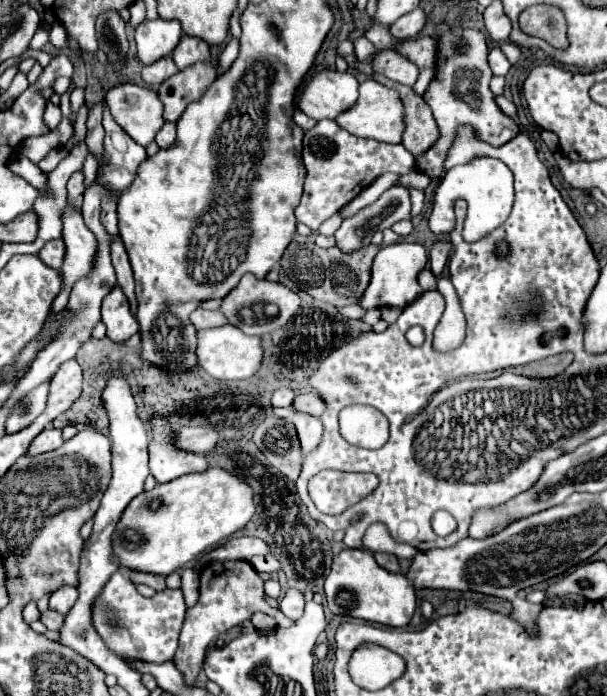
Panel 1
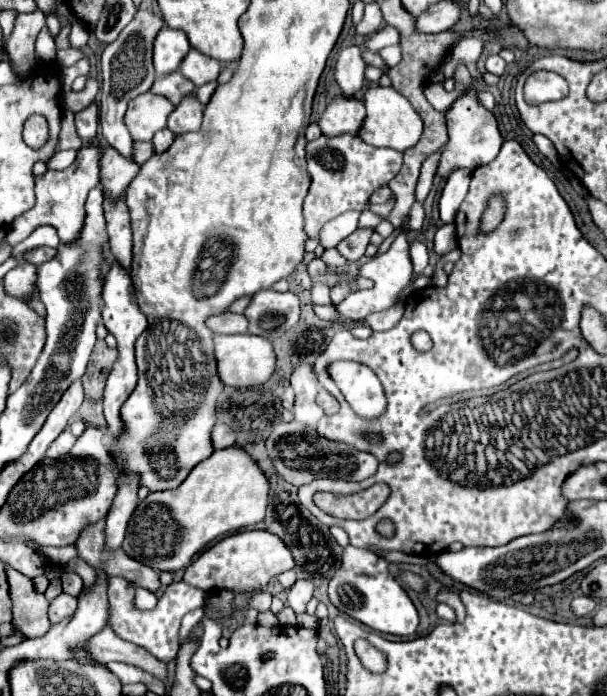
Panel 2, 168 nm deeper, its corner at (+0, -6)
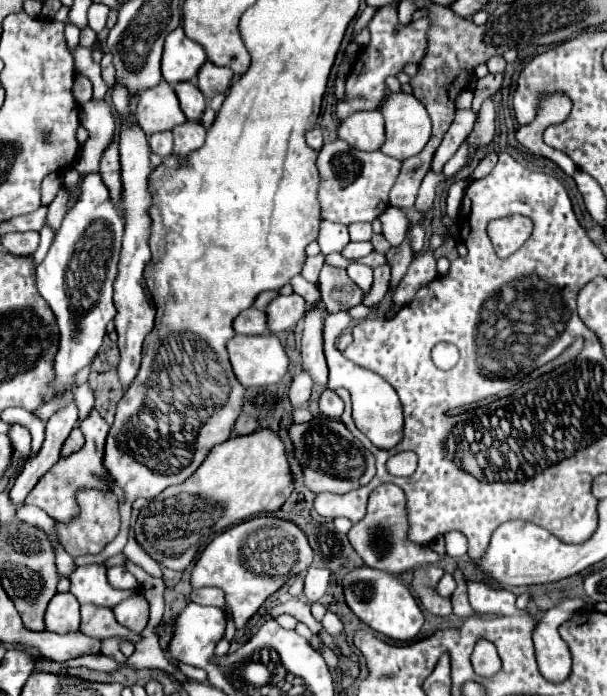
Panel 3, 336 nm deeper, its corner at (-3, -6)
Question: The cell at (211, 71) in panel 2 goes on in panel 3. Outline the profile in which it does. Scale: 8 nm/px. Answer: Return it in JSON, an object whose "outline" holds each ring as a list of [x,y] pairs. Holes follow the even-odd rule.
{"outline":[[[205,61],[205,65],[199,69],[199,73],[195,77],[195,83],[201,89],[201,93],[205,95],[205,99],[211,99],[215,93],[225,93],[229,89],[231,77],[233,77],[231,69]]]}

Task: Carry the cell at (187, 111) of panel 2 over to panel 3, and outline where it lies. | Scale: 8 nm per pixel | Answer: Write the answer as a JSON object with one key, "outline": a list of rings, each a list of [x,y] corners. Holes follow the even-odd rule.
{"outline":[[[185,121],[173,129],[175,147],[173,153],[185,157],[193,149],[199,149],[205,143],[205,127],[201,121]]]}

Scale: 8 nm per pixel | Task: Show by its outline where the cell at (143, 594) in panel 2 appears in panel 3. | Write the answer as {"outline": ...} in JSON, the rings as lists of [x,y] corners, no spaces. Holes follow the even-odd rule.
{"outline":[[[137,593],[133,597],[127,597],[119,605],[115,605],[113,613],[119,625],[135,633],[141,633],[149,623],[149,601],[145,599],[145,595]]]}

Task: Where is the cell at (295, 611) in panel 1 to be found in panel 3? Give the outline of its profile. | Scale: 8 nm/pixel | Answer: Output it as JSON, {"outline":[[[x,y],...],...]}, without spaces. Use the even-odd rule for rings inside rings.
{"outline":[[[309,567],[307,577],[305,577],[305,589],[303,589],[303,597],[313,603],[319,601],[325,593],[329,585],[329,571],[327,569],[317,569],[317,567]]]}

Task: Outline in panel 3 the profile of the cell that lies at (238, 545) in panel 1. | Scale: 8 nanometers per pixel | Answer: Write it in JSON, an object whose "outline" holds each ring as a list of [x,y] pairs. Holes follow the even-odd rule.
{"outline":[[[255,517],[217,535],[205,547],[191,571],[191,587],[199,589],[213,585],[223,589],[235,625],[243,627],[261,603],[289,579],[289,575],[305,571],[311,561],[313,551],[297,525],[277,517]]]}

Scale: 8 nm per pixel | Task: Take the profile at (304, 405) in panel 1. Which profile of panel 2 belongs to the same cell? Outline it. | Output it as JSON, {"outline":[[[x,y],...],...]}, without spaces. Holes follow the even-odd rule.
{"outline":[[[324,389],[318,393],[318,405],[324,409],[326,415],[334,415],[340,409],[340,403],[328,391],[324,391]]]}

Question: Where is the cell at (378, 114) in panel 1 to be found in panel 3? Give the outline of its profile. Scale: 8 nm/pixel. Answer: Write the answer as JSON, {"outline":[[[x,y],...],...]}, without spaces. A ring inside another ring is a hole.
{"outline":[[[391,93],[385,97],[385,101],[379,105],[379,111],[385,119],[385,143],[381,145],[381,151],[389,157],[395,157],[399,161],[405,161],[407,157],[417,155],[431,137],[431,119],[427,109],[411,95],[411,93]]]}

